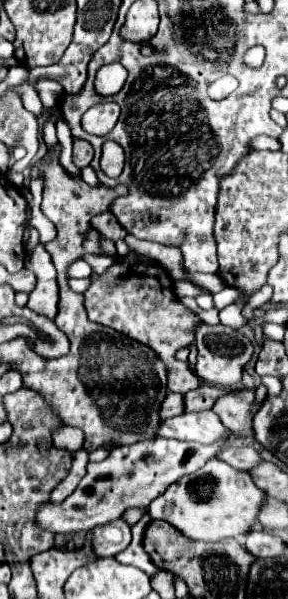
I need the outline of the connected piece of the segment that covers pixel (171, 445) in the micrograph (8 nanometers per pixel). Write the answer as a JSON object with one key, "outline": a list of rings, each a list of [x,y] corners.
{"outline":[[[151,438],[127,446],[117,446],[103,462],[89,462],[87,474],[81,478],[75,492],[59,506],[51,502],[39,506],[35,522],[53,534],[87,532],[95,526],[113,522],[115,518],[121,518],[127,508],[147,508],[151,500],[161,496],[173,482],[205,466],[205,462],[211,460],[223,446],[225,440],[203,446],[199,442],[183,442],[171,438]]]}

